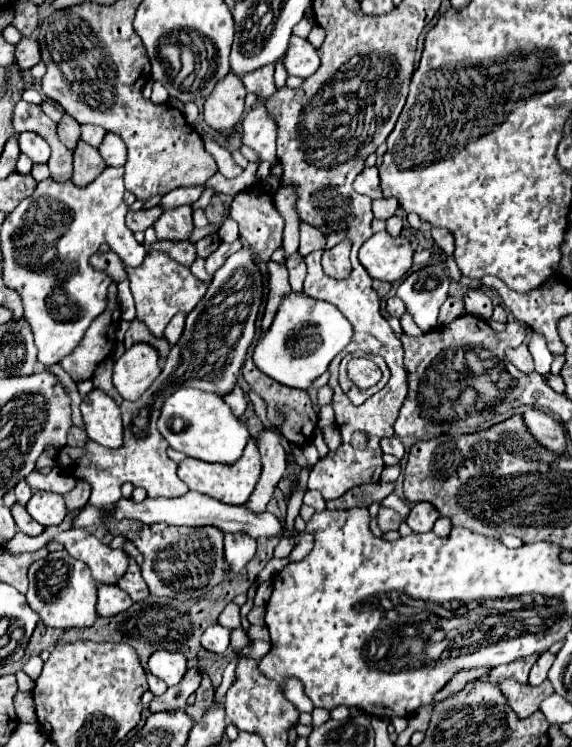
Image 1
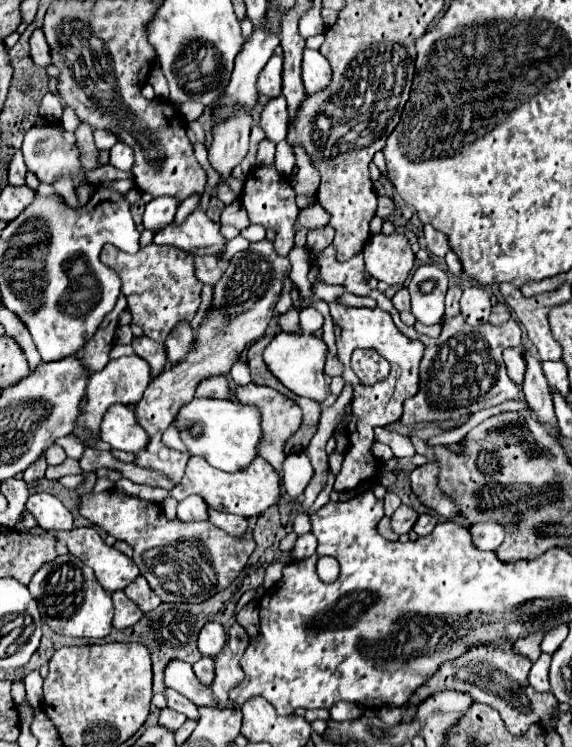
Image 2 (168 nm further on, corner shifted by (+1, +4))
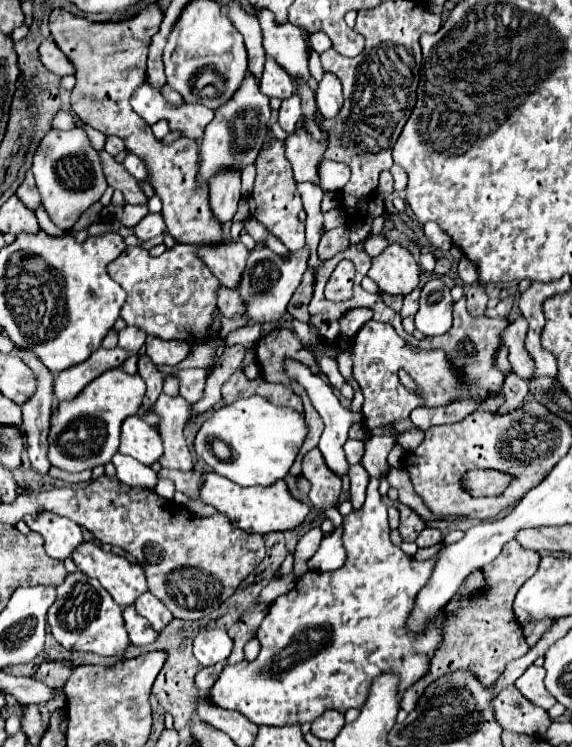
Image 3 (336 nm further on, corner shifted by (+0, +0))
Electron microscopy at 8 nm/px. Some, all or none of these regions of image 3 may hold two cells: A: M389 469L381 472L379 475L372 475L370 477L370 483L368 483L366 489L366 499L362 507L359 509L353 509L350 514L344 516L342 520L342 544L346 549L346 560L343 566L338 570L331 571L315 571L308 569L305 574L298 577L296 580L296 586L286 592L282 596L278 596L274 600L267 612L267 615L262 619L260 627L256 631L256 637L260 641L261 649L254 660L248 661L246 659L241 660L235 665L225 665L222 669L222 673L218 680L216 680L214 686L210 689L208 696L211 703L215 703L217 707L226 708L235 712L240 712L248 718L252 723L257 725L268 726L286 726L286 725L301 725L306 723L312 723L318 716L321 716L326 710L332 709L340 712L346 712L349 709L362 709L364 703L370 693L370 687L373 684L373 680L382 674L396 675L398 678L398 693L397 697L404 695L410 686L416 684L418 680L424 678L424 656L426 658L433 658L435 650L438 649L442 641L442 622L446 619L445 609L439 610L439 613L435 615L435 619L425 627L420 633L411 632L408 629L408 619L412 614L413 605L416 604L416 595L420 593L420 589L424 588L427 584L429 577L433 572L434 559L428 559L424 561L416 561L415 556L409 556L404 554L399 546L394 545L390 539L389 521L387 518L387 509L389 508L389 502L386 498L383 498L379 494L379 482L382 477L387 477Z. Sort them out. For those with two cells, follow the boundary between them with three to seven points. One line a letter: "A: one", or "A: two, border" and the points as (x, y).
A: one

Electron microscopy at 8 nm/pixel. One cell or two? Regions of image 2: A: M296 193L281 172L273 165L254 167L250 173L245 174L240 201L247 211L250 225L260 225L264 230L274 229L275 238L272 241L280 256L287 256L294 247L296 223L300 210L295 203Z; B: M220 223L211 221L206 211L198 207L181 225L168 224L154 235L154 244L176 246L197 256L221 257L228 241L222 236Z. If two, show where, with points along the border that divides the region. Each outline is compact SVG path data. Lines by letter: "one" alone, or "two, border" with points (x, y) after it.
A: one
B: one

